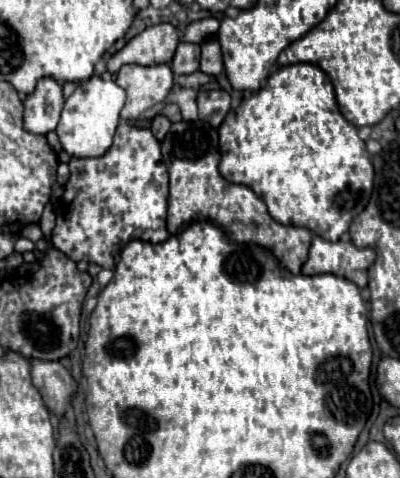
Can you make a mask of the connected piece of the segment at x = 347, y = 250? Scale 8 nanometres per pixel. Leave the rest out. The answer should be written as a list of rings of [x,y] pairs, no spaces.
[[[321,236],[313,238],[309,258],[303,264],[303,274],[335,274],[355,282],[359,288],[367,286],[367,268],[375,262],[373,248],[357,248],[353,242],[327,242]]]

